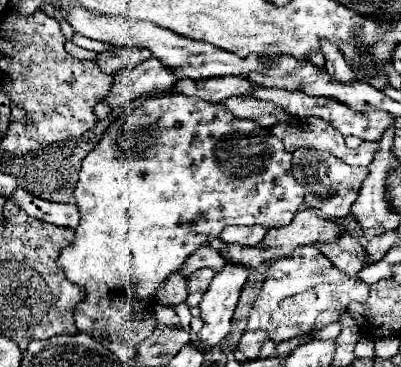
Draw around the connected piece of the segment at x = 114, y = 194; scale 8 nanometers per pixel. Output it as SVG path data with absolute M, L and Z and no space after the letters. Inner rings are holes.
M168 91L164 95L152 95L138 107L120 107L118 109L118 117L110 123L110 127L102 133L102 139L98 141L98 145L82 161L80 179L74 189L74 199L80 209L80 225L76 227L76 237L74 237L72 245L62 249L62 253L58 257L58 265L66 273L66 277L72 283L78 283L80 287L84 287L84 291L86 291L86 299L84 299L84 303L80 303L80 307L76 307L76 315L74 315L76 327L82 333L104 333L104 335L108 335L110 341L116 341L116 339L128 339L134 343L142 341L144 337L148 337L154 331L154 325L156 325L156 319L152 319L152 303L148 303L148 299L152 299L152 293L164 285L168 275L172 275L180 269L180 265L186 261L186 257L190 253L194 253L198 247L208 243L208 237L218 237L226 225L262 225L262 227L270 229L270 227L284 227L292 221L298 207L304 203L304 187L300 187L292 175L292 153L286 153L284 143L280 139L274 139L272 135L268 135L268 131L270 129L262 127L260 123L236 119L220 103L214 105L210 101L192 99L192 97L174 93L174 91ZM136 285L144 287L144 291L146 291L144 299L138 299L136 303L128 303L128 299L124 299L124 303L114 303L116 295L124 297L126 291ZM128 311L134 311L138 315L138 319L136 321L124 319L124 315Z

